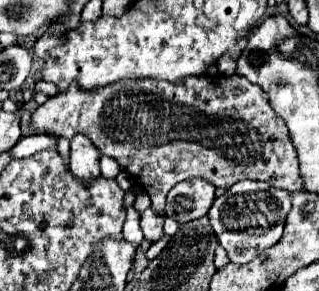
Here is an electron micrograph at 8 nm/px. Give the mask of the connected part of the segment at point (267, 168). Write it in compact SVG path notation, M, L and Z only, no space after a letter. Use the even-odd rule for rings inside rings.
M217 75L213 77L185 77L181 85L169 81L119 81L97 93L81 93L77 85L71 85L65 93L49 97L31 113L31 127L39 135L53 135L73 139L77 133L87 135L101 155L117 159L121 171L131 175L129 179L143 193L151 197L151 209L155 213L165 211L165 197L169 189L185 179L201 177L217 189L229 189L241 179L265 181L273 187L289 193L301 191L301 175L297 153L289 141L289 131L281 117L269 109L265 93L241 75ZM153 119L165 119L163 133L153 129Z

